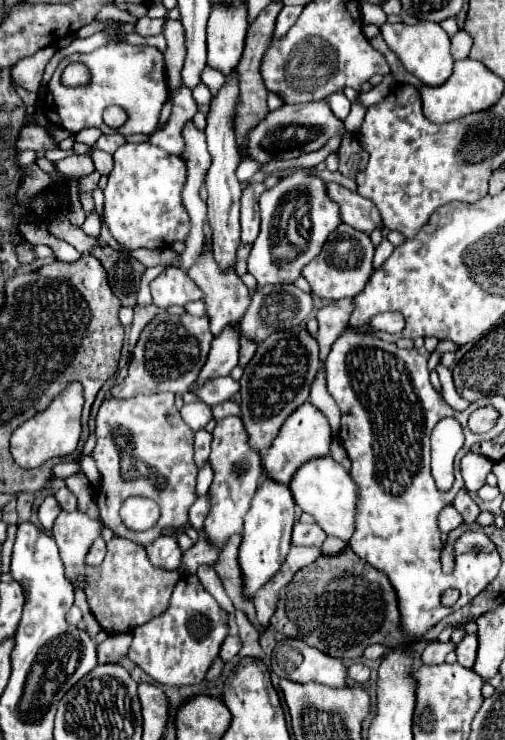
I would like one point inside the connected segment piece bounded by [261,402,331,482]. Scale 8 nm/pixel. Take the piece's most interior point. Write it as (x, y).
(306, 434)

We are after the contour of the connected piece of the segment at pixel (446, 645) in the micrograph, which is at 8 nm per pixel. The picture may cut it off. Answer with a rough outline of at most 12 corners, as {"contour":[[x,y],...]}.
{"contour":[[433,640],[421,654],[423,664],[441,664],[455,644]]}

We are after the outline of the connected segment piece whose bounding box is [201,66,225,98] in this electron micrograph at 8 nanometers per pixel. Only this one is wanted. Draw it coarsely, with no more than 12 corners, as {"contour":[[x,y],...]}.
{"contour":[[203,70],[201,80],[209,88],[211,98],[225,84],[219,70]]}

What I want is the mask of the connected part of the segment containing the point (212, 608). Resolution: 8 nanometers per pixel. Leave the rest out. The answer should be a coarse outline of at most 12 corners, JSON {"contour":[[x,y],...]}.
{"contour":[[195,576],[133,628],[127,656],[153,680],[199,684],[227,612]]}

